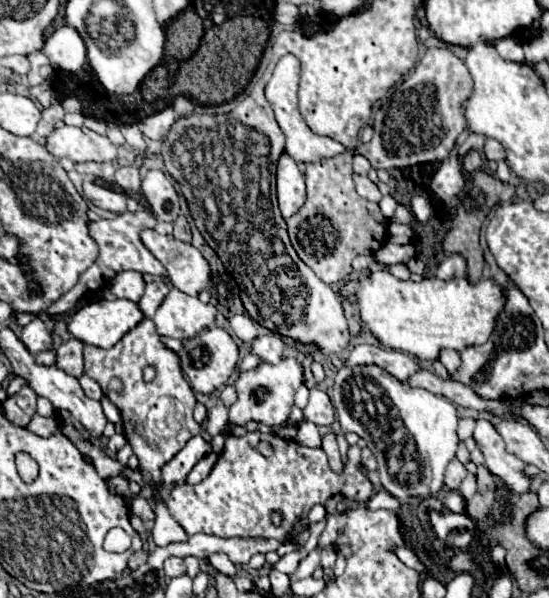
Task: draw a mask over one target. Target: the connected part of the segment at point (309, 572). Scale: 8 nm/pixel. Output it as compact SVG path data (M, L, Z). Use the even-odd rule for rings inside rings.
M313 549L305 559L300 563L296 571L291 575L291 580L299 580L312 576L316 568L320 565L320 553L317 549Z

